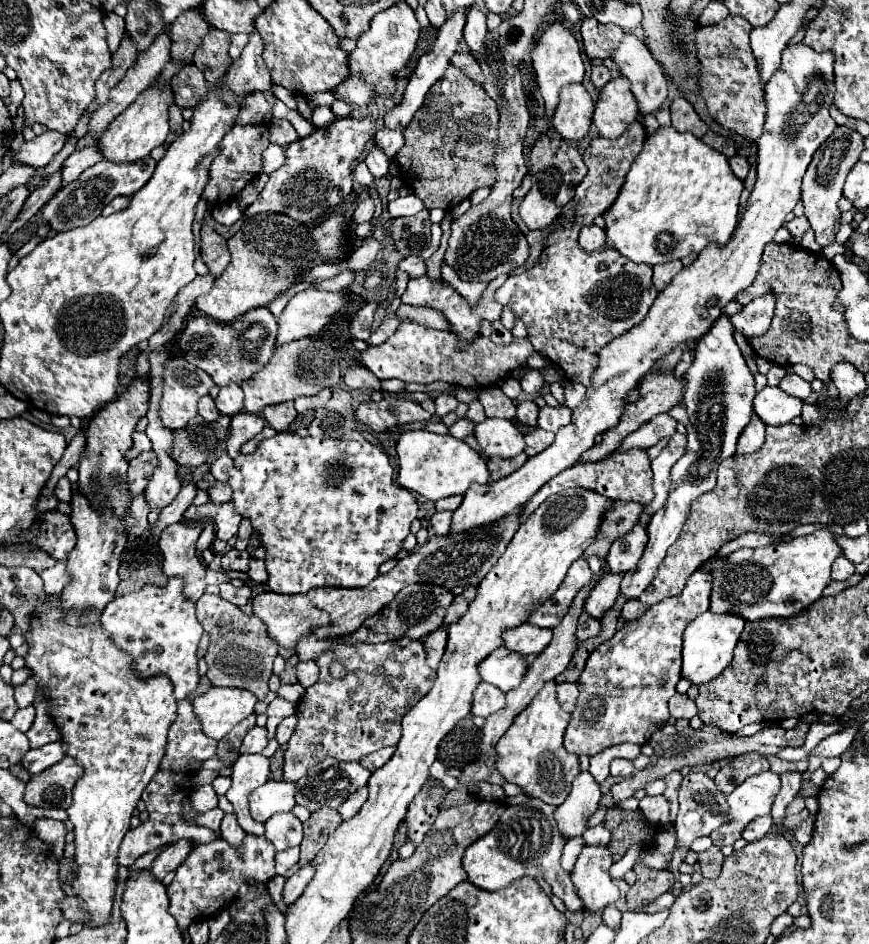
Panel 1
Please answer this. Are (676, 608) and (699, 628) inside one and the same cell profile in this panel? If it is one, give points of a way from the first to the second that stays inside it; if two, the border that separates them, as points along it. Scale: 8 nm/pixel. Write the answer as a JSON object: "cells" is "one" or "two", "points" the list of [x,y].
{"cells":"two","points":[[682,678],[681,652],[683,649],[684,631],[696,617],[709,610]]}

